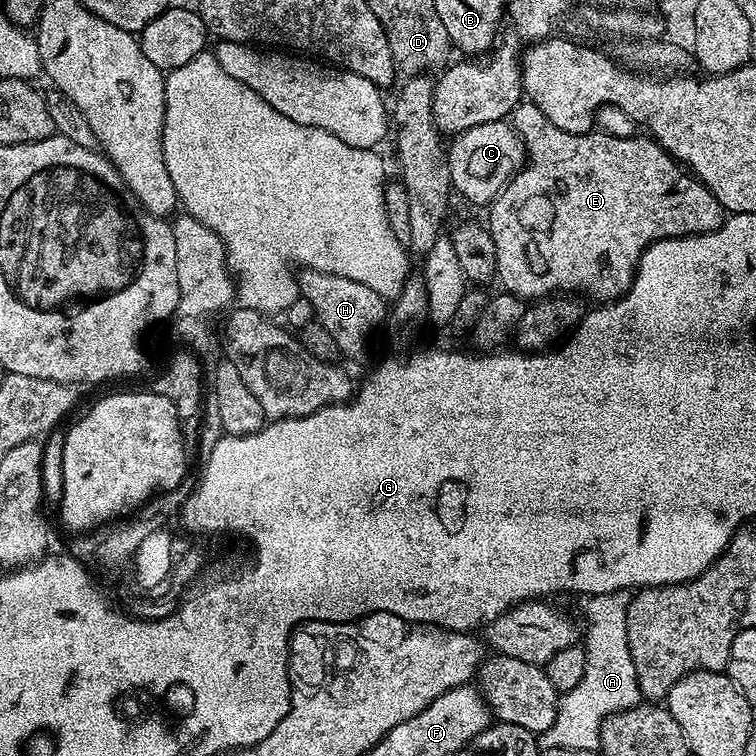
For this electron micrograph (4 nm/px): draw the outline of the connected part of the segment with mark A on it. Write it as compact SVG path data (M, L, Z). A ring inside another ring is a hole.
M629 589L589 597L586 601L586 638L582 647L586 652L586 669L574 689L560 697L558 714L550 730L537 735L537 744L543 751L576 749L597 751L601 724L605 717L641 703L643 696L638 686L637 670L630 657L626 614L633 593Z

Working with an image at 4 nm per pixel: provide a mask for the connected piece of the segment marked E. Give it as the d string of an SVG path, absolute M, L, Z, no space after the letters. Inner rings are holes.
M521 102L511 114L510 123L520 136L520 141L524 143L526 153L526 163L507 184L503 190L492 201L487 209L488 220L486 227L494 238L494 246L498 250L498 284L503 291L514 294L520 300L531 302L540 300L543 296L555 296L557 294L585 294L589 292L596 302L611 302L619 300L628 287L632 285L632 279L636 277L636 268L640 265L642 254L650 245L659 240L674 240L677 238L699 238L705 232L713 232L724 225L726 213L724 207L710 194L708 187L701 180L696 179L691 172L682 170L681 165L677 164L651 135L644 136L611 136L608 132L593 130L586 134L570 134L566 130L558 130L538 106L531 102Z

